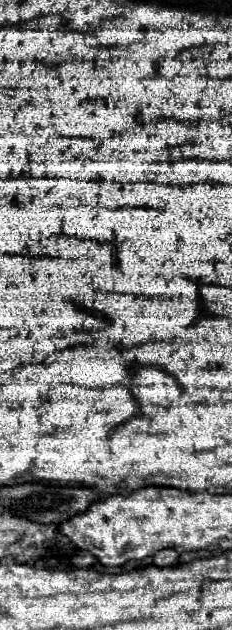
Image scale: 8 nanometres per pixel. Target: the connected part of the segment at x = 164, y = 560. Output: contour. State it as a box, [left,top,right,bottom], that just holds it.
[153,549,179,567]

